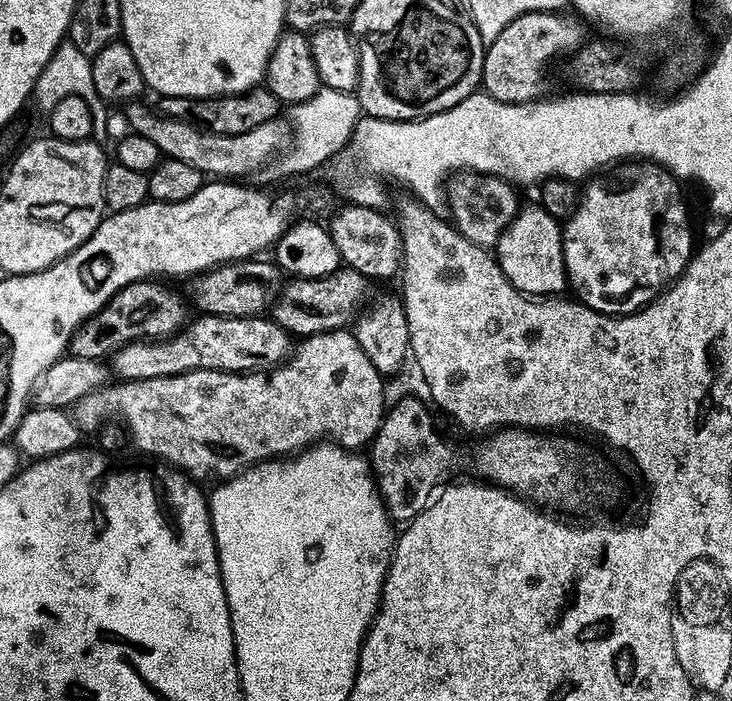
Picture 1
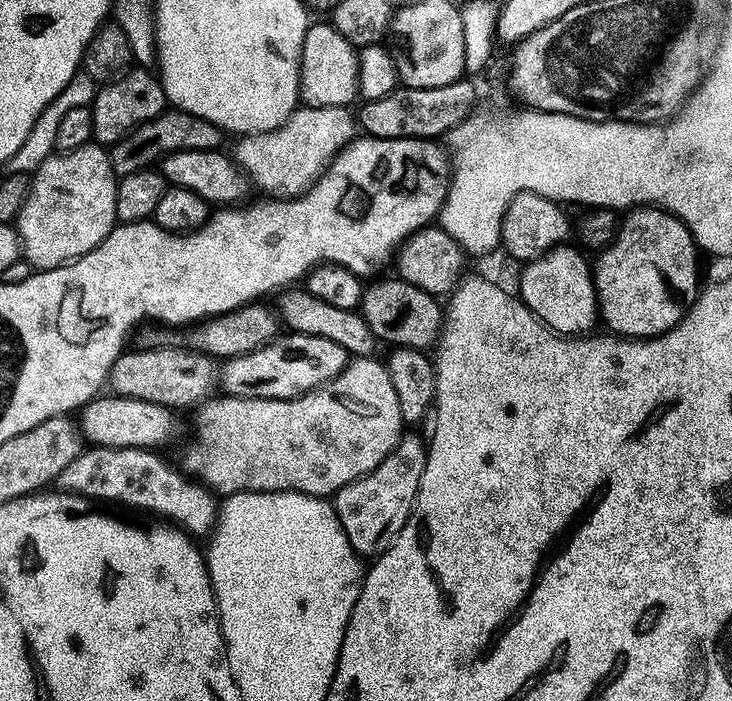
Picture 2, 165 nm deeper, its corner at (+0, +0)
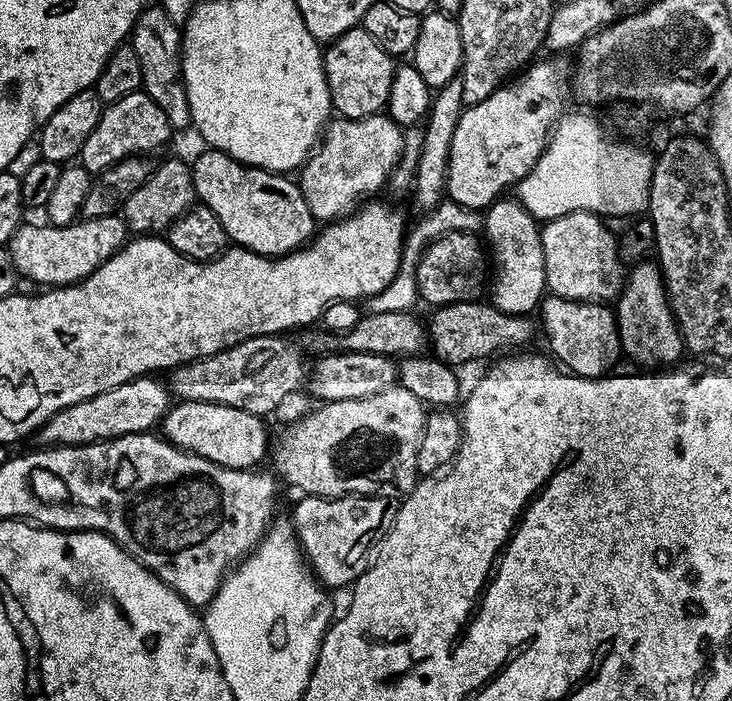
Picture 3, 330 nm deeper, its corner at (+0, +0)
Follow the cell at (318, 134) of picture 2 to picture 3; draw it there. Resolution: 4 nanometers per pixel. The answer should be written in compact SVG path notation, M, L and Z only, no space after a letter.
M387 114L368 116L365 120L340 118L337 121L332 141L324 149L313 151L298 172L306 206L310 206L310 214L317 222L343 218L365 198L375 197L379 193L376 191L395 170L400 151L404 148L404 140L400 137L401 125L395 124Z

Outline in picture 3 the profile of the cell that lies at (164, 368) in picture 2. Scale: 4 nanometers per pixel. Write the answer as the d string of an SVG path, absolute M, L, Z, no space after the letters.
M283 335L251 336L234 346L224 348L209 356L201 356L189 364L179 364L171 369L170 391L173 397L185 400L201 400L208 403L221 403L222 406L237 407L238 410L249 411L261 418L267 417L267 412L272 412L287 396L295 394L306 380L306 364L304 368L305 353L295 348L290 341L284 340Z

